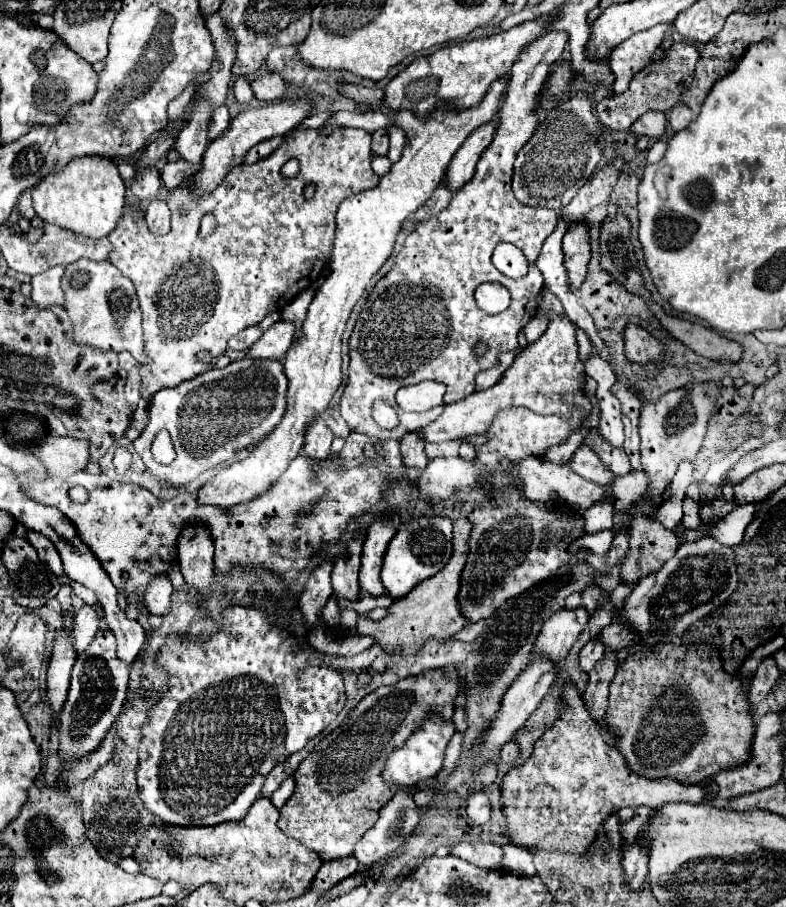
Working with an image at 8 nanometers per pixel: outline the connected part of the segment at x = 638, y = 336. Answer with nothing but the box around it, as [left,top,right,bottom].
[625,326,665,362]

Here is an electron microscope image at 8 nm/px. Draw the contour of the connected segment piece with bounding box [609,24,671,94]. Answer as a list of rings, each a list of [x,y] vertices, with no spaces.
[[[657,24],[651,30],[637,32],[635,36],[627,38],[611,52],[609,66],[613,73],[617,74],[617,80],[612,86],[614,93],[625,92],[637,68],[644,68],[650,63],[651,54],[655,52],[657,46],[661,46],[669,28],[671,24]]]

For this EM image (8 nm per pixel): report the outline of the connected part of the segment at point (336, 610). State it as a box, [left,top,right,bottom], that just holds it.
[323,596,341,626]

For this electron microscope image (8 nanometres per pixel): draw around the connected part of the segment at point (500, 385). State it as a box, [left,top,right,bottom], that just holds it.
[419,312,591,442]

